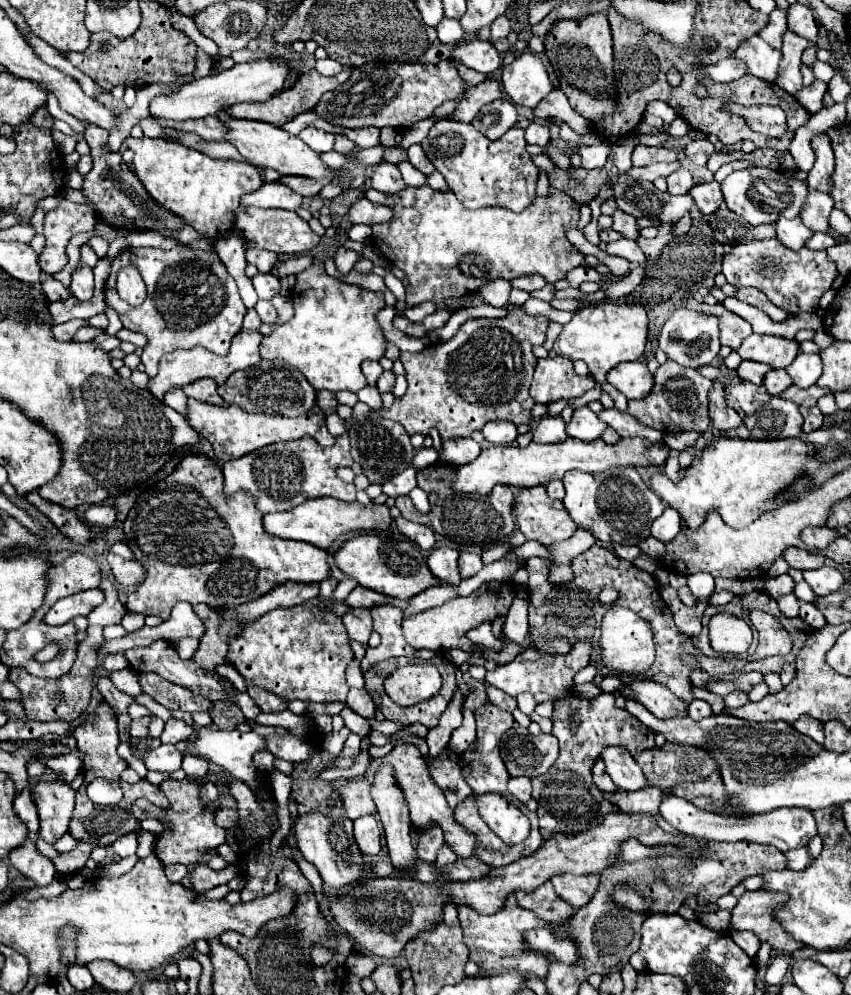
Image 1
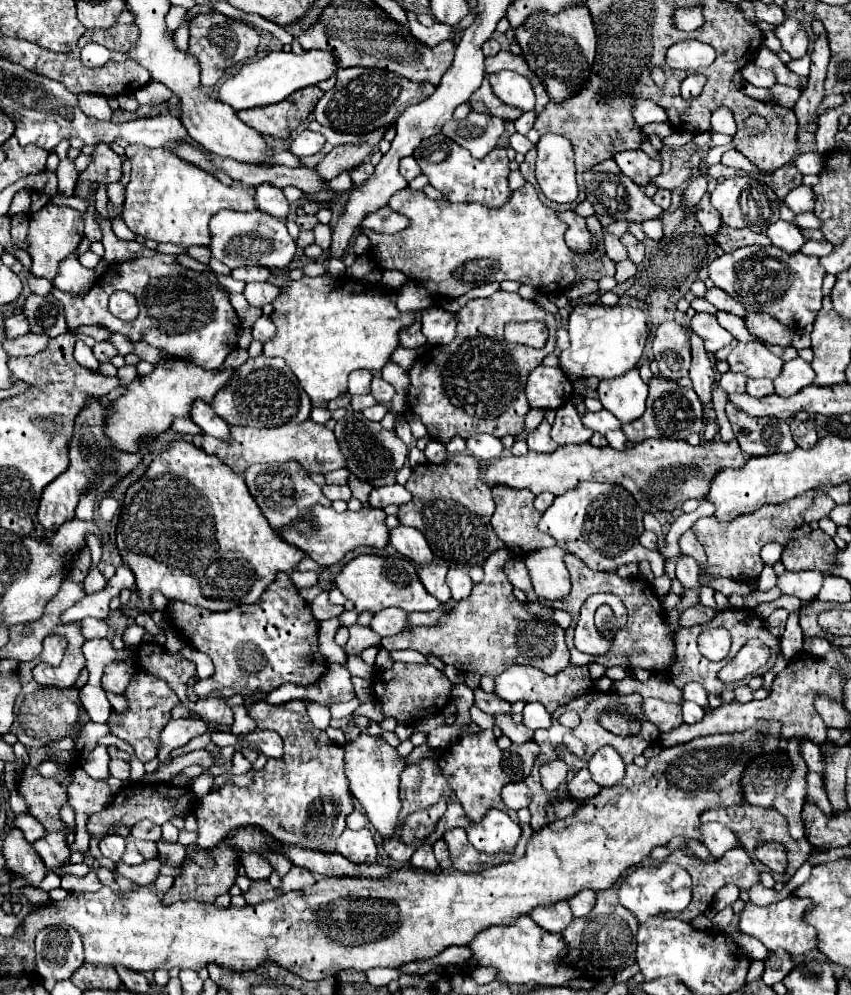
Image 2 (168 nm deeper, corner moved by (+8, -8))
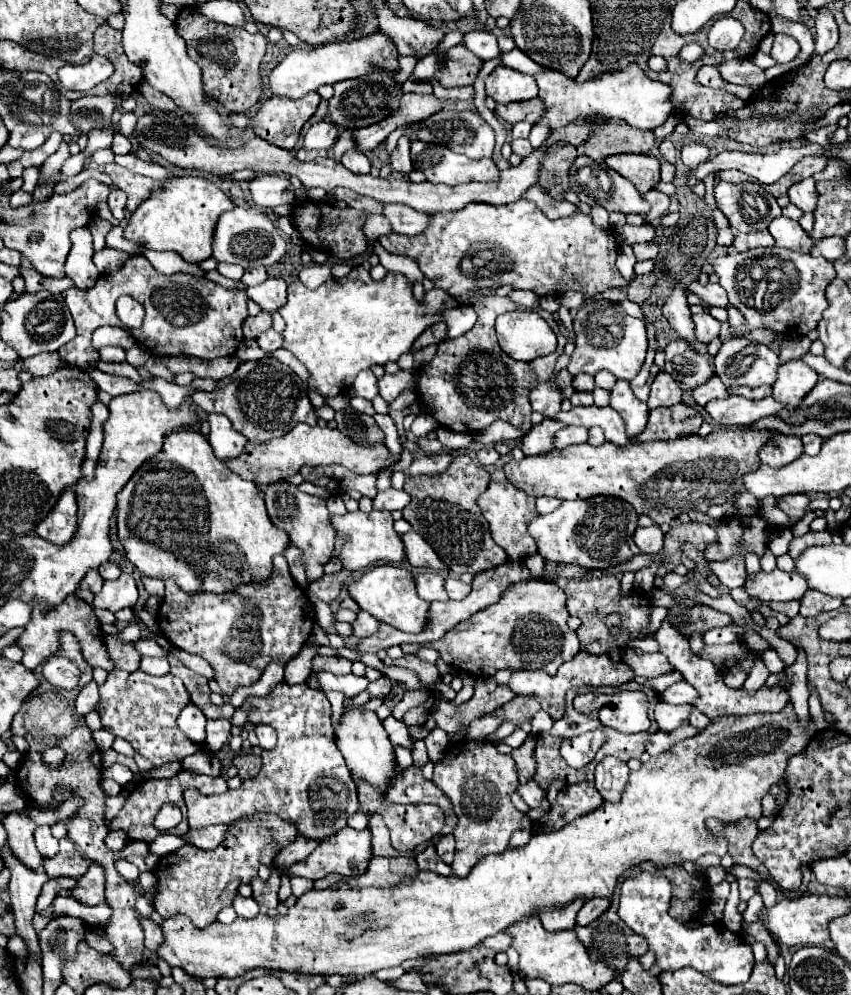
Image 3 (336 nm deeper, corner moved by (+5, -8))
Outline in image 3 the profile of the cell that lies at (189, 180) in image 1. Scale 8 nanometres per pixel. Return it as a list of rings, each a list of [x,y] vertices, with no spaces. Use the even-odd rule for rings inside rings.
[[[168,175],[166,179],[160,181],[160,189],[152,191],[150,197],[146,201],[142,201],[142,205],[132,213],[126,229],[124,229],[124,237],[130,241],[136,241],[148,249],[156,249],[156,251],[178,251],[184,261],[188,263],[200,263],[204,259],[208,259],[212,255],[212,235],[214,235],[214,225],[218,221],[218,215],[234,209],[232,199],[220,191],[214,183],[210,183],[204,177],[178,177],[178,175]]]

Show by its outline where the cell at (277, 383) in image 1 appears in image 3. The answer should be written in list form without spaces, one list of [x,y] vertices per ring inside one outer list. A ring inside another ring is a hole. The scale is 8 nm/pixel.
[[[260,359],[246,361],[214,391],[196,391],[192,401],[204,409],[206,413],[222,413],[226,415],[234,429],[240,431],[250,441],[268,441],[272,437],[280,437],[288,433],[298,423],[316,425],[316,409],[308,399],[306,383],[284,363],[276,359]]]

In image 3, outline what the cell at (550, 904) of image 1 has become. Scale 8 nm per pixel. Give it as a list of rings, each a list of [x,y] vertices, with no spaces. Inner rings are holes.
[[[584,899],[582,901],[574,901],[570,907],[566,909],[558,909],[554,913],[542,913],[540,915],[540,921],[542,925],[548,929],[548,931],[568,931],[568,929],[574,929],[576,925],[576,915],[582,907]]]

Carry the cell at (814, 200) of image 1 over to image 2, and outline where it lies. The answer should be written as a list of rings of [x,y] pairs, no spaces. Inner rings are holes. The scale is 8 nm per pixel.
[[[799,185],[797,189],[793,189],[793,191],[785,197],[785,203],[789,205],[789,209],[791,209],[793,213],[813,211],[813,203],[815,203],[813,189],[807,187],[807,185]]]

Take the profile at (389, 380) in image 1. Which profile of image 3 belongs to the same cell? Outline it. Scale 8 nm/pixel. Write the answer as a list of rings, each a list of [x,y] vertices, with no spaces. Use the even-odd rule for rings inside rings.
[[[400,371],[396,375],[384,375],[380,381],[378,381],[378,389],[380,389],[380,397],[388,403],[392,403],[400,391],[404,389],[412,389],[414,387],[414,381],[416,381],[416,375],[412,371]]]

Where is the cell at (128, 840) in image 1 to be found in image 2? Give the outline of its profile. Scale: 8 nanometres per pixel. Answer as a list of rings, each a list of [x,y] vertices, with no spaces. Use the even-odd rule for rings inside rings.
[[[107,835],[99,841],[99,849],[105,857],[109,857],[111,861],[117,863],[125,851],[125,839],[121,835]]]

